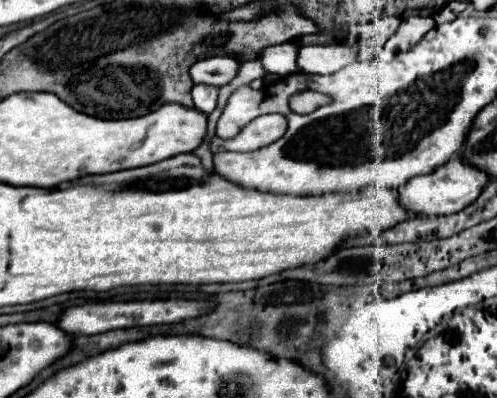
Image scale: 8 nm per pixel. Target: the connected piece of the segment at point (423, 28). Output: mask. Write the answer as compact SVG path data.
M431 16L405 18L399 26L399 32L387 42L387 46L391 50L409 50L411 44L417 44L425 36L425 32L429 32L431 28L435 28L435 20Z

